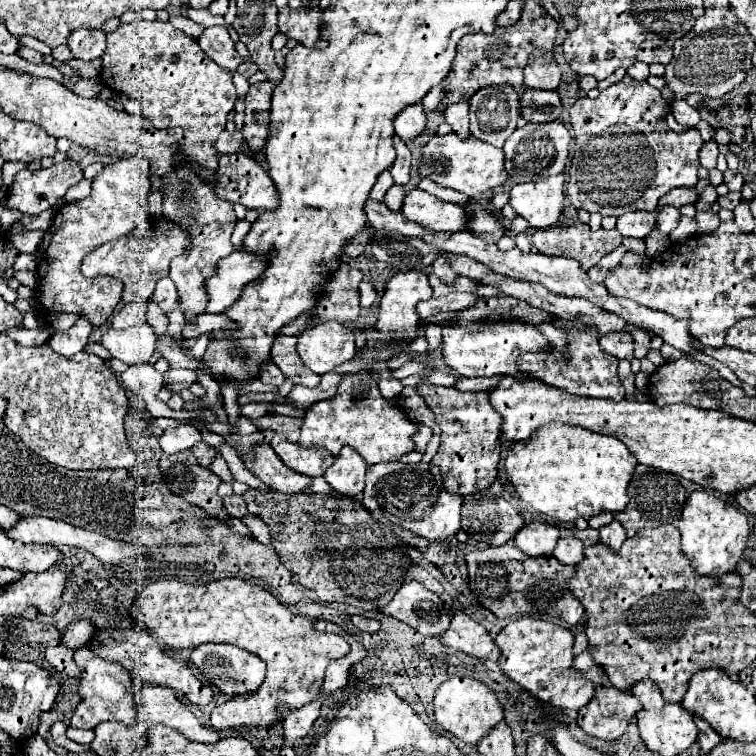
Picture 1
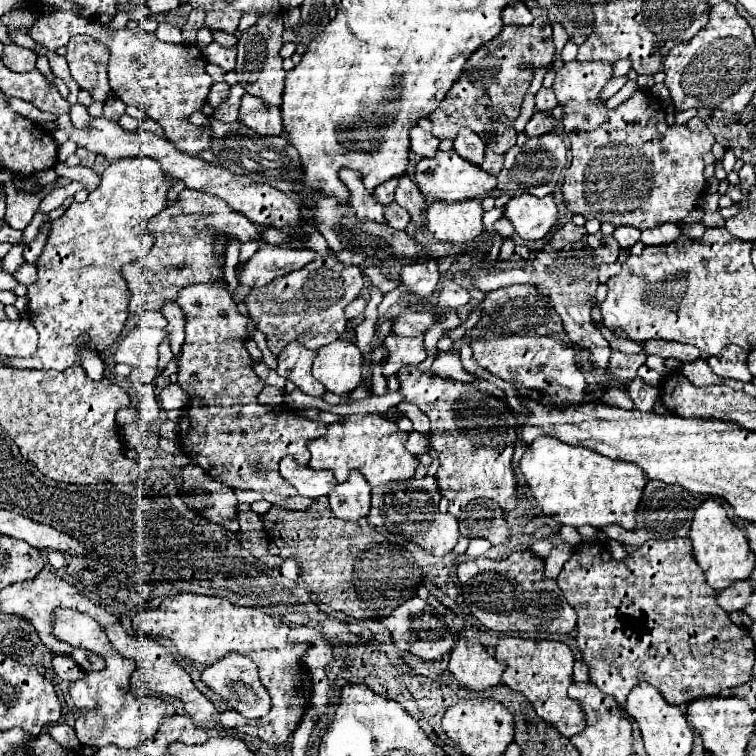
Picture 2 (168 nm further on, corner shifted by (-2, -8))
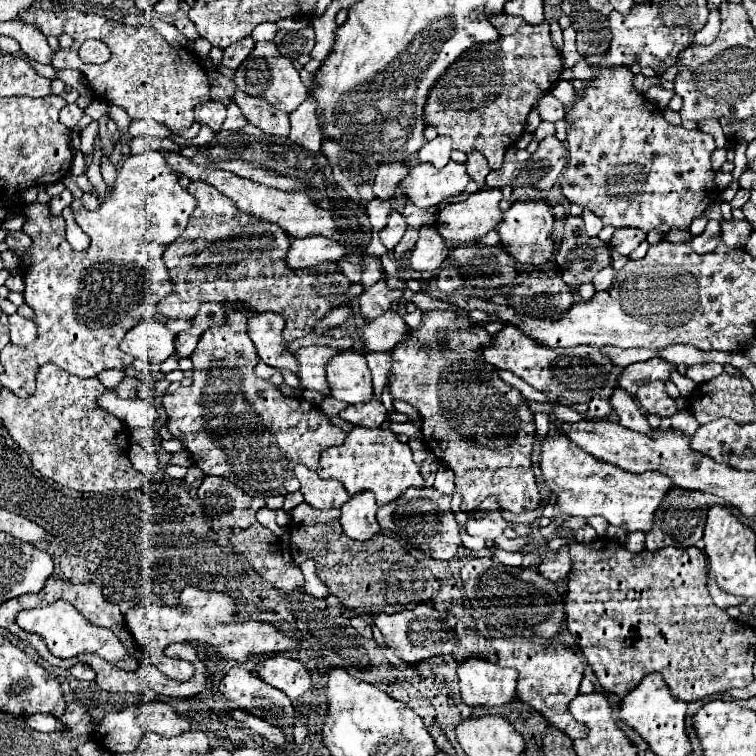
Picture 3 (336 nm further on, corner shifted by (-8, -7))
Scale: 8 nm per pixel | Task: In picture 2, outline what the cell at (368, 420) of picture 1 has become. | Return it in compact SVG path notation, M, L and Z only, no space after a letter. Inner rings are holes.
M364 414L364 416L346 416L344 420L330 424L326 436L310 440L310 462L314 470L332 470L338 482L344 482L350 470L360 470L370 486L380 486L390 480L412 478L418 466L418 458L406 450L408 432L402 432L396 422L390 422L382 414Z

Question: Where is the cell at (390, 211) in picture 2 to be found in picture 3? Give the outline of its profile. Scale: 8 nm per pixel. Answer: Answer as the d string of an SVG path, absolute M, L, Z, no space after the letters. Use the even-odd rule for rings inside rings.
M392 211L388 217L388 225L380 231L380 241L386 247L386 251L392 251L400 243L404 231L406 231L404 217L398 211Z

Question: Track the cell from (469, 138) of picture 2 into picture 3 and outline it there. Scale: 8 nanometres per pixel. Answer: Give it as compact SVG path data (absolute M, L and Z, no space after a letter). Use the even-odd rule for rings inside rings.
M472 153L472 155L468 155L466 167L468 167L468 175L472 177L472 181L476 181L480 187L484 187L484 179L490 173L486 157L482 153Z

